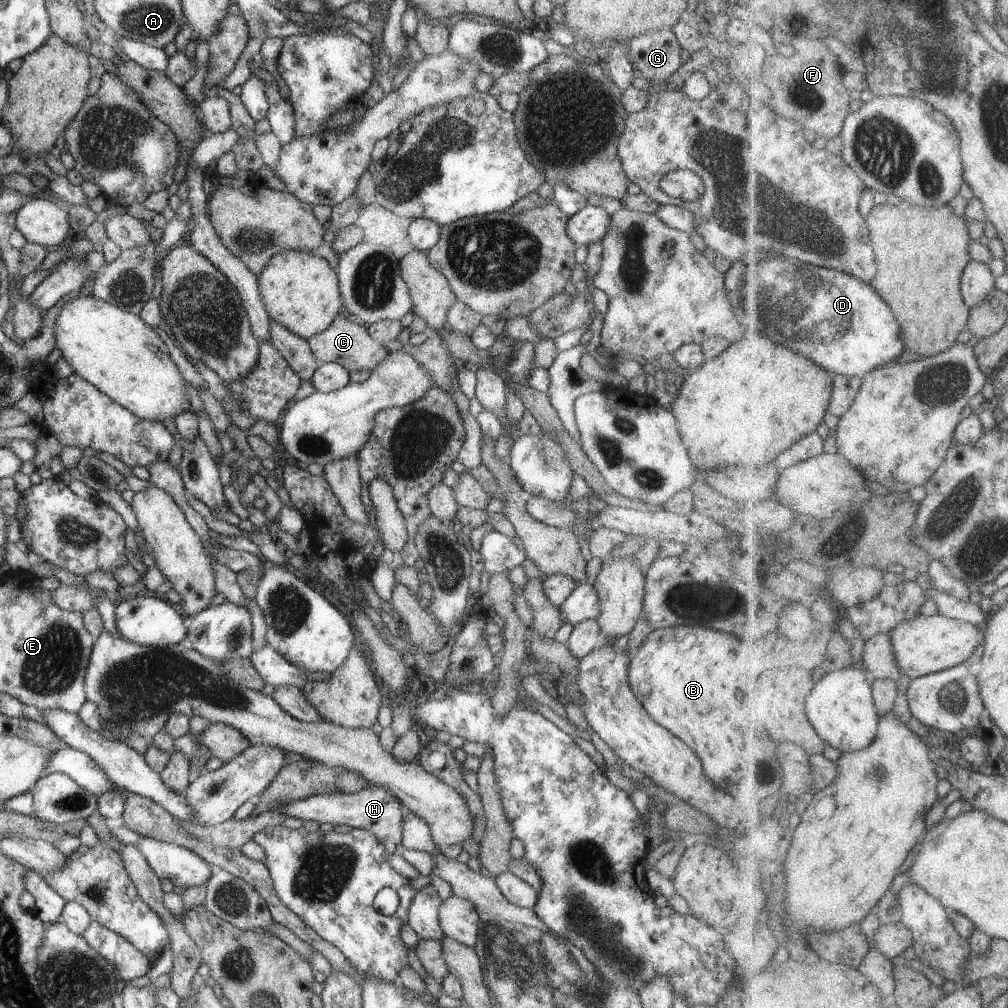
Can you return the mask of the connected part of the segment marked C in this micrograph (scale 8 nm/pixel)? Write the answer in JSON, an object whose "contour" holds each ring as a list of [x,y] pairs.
{"contour":[[[344,312],[339,314],[324,332],[312,336],[307,342],[316,361],[320,364],[328,362],[340,364],[348,373],[356,370],[373,371],[388,354],[383,343],[372,339],[364,326],[348,320]]]}

